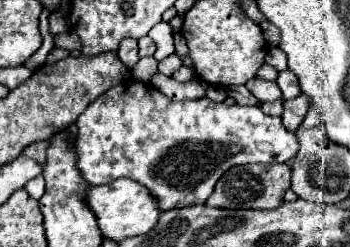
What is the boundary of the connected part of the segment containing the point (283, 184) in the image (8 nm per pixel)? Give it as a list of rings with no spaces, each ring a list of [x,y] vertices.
[[[242,164],[230,168],[216,184],[206,206],[212,208],[252,208],[252,210],[272,210],[284,202],[284,194],[290,188],[290,166],[288,164]]]

